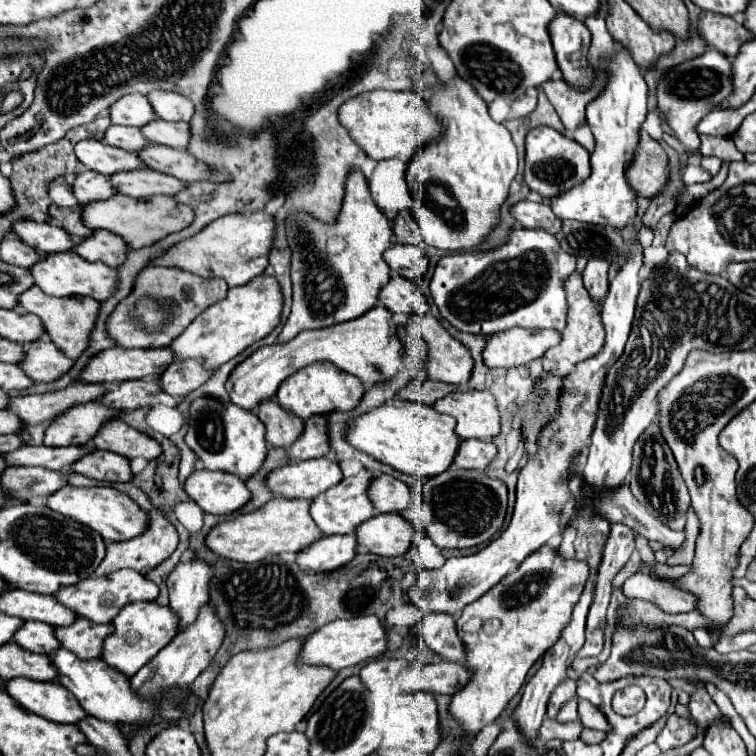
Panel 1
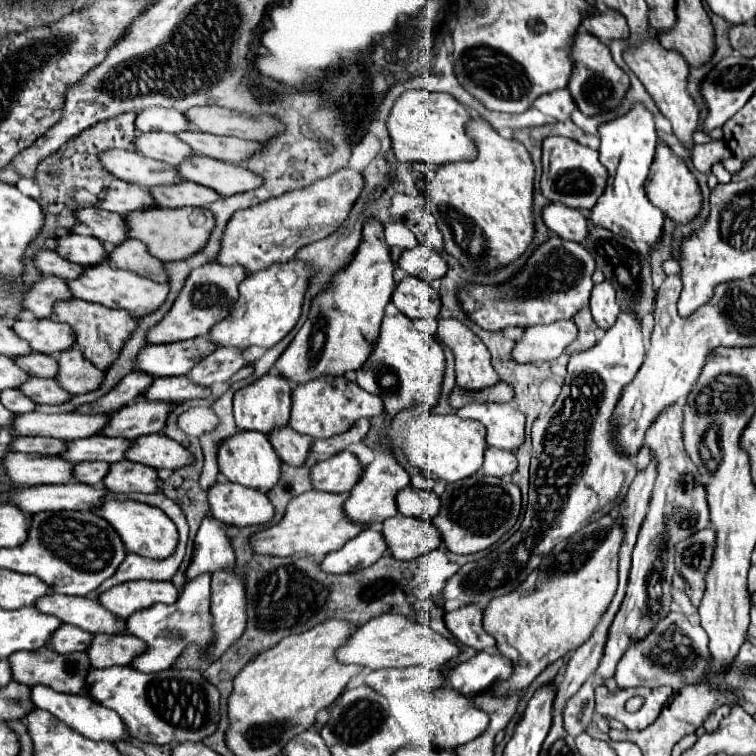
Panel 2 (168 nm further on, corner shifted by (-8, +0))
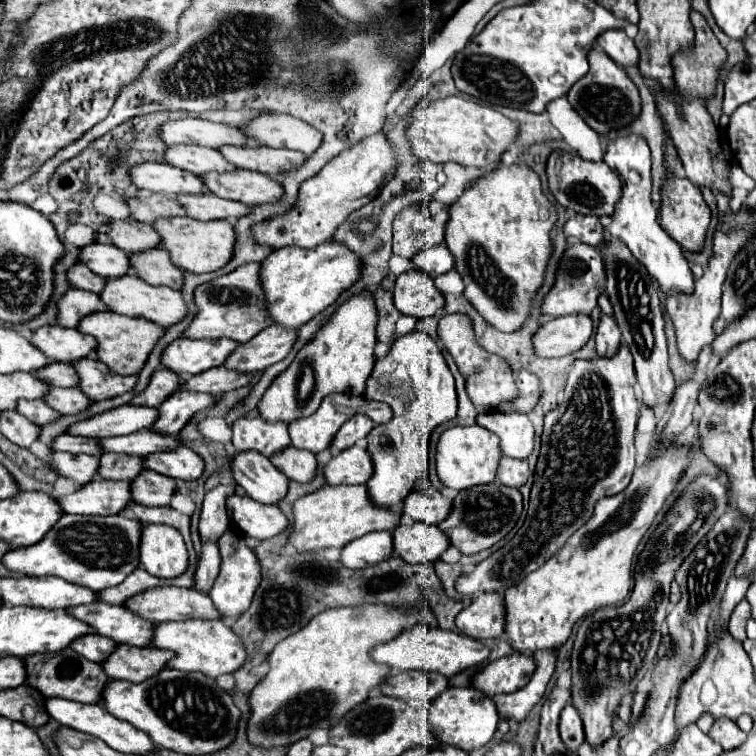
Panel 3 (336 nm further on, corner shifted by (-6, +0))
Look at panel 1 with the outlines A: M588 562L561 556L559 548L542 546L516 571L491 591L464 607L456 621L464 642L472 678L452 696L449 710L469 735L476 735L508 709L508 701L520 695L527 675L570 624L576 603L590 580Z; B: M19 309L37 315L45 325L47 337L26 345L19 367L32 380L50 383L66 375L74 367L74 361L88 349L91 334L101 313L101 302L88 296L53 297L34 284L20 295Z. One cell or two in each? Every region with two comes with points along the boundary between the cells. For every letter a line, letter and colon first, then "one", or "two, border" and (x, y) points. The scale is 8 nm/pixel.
A: one
B: two, border (46, 338), (66, 356), (74, 360)

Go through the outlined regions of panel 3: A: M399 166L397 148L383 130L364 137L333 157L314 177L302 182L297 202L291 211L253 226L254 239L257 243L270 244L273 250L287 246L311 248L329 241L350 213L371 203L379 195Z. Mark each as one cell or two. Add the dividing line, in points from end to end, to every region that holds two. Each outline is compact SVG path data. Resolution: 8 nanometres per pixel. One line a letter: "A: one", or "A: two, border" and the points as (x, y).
A: one

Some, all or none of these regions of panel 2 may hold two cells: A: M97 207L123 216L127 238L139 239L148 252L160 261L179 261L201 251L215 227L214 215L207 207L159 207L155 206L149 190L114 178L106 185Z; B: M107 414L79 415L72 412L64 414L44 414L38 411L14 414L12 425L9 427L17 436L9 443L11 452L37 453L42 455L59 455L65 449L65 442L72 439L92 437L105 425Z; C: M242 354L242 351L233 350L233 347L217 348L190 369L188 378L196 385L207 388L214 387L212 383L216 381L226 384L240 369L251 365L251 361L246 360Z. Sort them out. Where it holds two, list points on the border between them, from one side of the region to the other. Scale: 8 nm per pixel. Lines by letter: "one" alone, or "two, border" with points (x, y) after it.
A: two, border (154, 206), (130, 210), (123, 216)
B: two, border (17, 436), (51, 436), (60, 438), (64, 442)
C: one

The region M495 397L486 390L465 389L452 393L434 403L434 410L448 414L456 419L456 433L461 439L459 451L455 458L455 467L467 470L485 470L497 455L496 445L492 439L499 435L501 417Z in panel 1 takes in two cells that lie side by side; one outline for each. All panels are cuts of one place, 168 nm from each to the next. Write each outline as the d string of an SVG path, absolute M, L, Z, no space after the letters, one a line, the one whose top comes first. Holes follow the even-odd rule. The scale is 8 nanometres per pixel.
M465 389L434 403L434 410L456 419L456 433L461 440L492 442L499 435L501 417L495 397L486 390Z
M478 439L461 440L455 458L455 467L467 470L485 470L497 455L496 445Z

